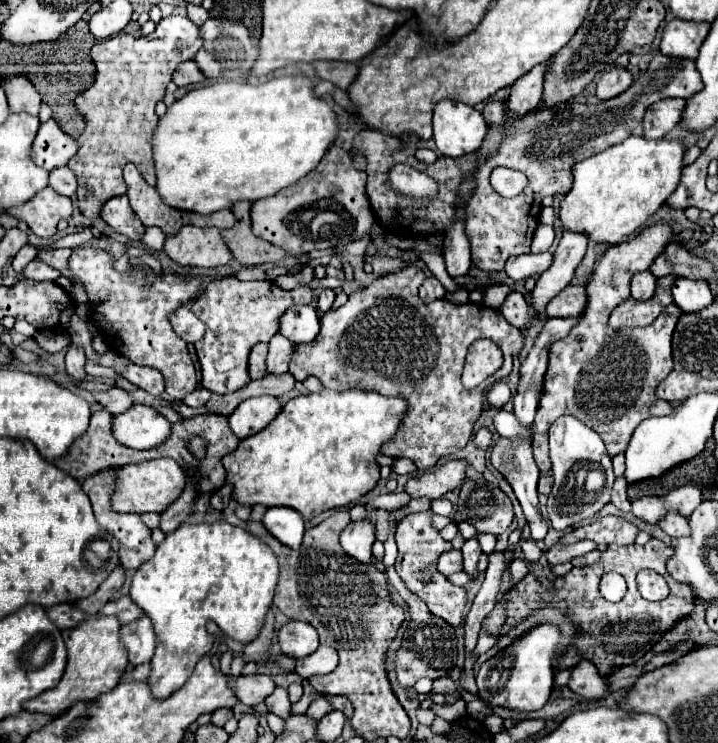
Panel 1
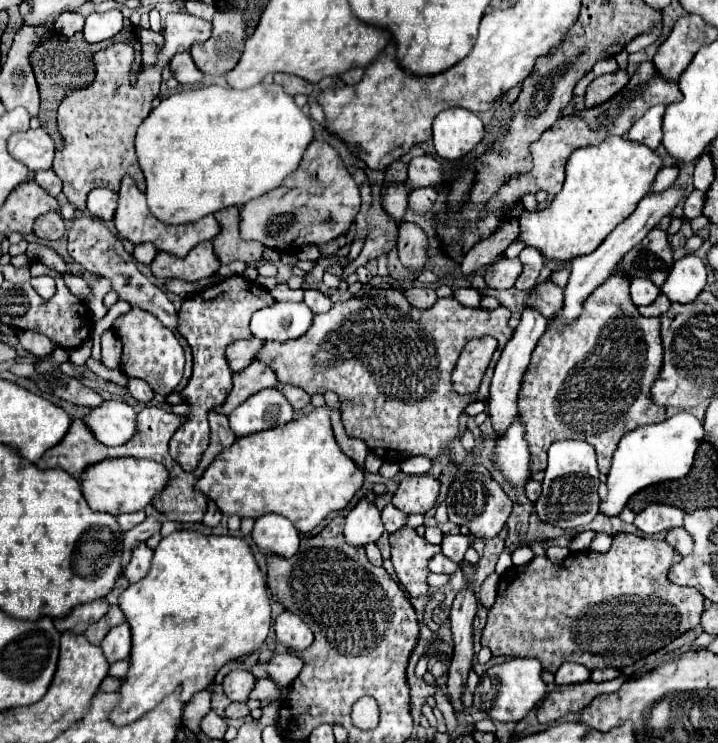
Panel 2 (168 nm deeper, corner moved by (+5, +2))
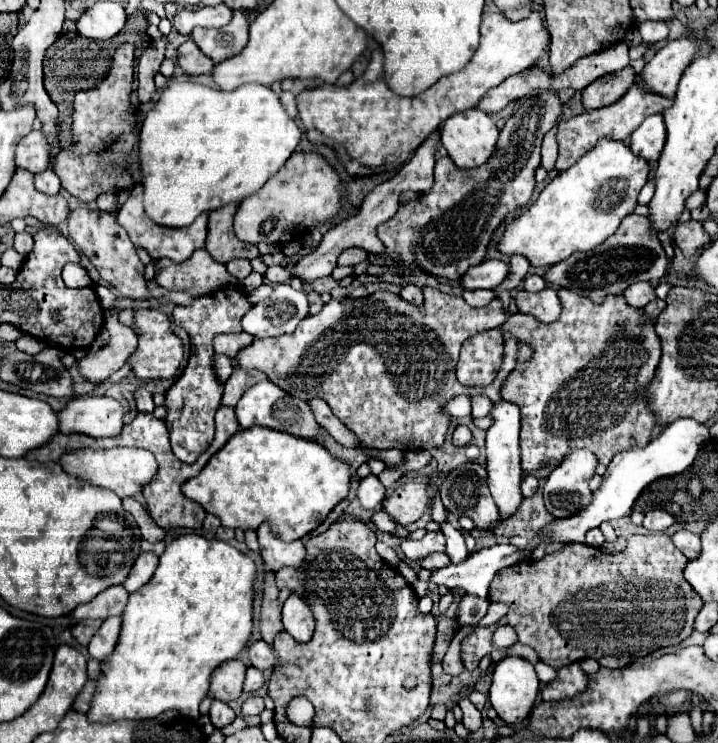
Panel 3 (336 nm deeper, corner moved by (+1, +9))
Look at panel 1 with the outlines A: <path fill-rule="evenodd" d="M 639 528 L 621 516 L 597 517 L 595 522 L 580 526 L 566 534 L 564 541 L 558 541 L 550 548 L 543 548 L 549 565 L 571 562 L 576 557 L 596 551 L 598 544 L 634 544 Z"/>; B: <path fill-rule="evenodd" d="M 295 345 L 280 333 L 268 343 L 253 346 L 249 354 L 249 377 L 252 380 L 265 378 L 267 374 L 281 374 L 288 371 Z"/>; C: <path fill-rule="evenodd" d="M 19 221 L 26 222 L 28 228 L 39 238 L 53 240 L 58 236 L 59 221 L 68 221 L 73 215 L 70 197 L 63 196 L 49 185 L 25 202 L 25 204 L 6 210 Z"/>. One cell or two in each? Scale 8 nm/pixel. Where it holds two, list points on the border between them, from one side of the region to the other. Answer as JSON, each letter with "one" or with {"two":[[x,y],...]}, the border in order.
{"A":{"two":[[564,541],[573,542],[583,538],[590,538],[597,544]]},"B":{"two":[[268,343],[265,363],[265,371],[267,373]]},"C":"one"}

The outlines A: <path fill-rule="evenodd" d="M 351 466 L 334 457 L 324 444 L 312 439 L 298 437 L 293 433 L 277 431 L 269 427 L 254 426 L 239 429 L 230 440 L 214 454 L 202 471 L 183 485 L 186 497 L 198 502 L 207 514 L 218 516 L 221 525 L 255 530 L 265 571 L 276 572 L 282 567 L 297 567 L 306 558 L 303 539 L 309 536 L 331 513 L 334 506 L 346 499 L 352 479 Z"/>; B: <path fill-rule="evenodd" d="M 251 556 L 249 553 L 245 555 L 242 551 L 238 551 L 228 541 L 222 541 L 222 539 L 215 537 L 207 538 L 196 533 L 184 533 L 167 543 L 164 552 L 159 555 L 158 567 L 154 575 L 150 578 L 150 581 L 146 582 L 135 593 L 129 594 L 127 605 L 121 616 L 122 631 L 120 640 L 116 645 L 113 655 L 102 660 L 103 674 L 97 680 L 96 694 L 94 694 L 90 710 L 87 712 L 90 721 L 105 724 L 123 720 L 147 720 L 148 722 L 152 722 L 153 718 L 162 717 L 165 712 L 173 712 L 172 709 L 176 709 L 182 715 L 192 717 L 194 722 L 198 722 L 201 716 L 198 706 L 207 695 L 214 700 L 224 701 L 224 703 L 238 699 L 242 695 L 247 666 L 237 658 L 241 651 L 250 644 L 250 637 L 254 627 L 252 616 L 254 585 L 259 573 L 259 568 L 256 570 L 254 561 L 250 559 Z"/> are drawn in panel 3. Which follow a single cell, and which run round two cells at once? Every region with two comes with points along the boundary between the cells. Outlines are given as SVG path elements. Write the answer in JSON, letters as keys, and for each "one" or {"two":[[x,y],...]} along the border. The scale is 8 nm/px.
{"A":{"two":[[257,530],[257,527],[266,520],[284,540],[302,540]]},"B":{"two":[[236,659],[231,658],[221,663],[214,670],[209,680],[207,694]]}}

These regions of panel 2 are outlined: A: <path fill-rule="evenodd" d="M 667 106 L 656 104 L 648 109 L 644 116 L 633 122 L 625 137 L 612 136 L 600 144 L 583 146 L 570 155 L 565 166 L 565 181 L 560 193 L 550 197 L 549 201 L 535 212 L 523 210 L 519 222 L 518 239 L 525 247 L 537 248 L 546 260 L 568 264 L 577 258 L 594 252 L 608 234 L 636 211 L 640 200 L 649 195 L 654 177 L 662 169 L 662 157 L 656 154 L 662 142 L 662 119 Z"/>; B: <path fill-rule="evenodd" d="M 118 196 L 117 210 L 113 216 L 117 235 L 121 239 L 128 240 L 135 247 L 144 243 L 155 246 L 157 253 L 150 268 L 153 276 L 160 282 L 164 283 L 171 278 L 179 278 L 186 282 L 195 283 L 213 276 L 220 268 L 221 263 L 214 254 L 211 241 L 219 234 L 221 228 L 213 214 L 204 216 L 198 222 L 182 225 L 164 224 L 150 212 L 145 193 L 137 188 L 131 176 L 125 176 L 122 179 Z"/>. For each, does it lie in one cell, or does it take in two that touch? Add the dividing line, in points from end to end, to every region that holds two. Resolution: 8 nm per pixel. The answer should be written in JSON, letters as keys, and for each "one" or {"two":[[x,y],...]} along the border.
{"A":{"two":[[626,136],[631,141],[642,143],[655,151]]},"B":{"two":[[210,241],[206,240],[198,243],[187,254],[179,258],[166,251],[157,252]]}}

